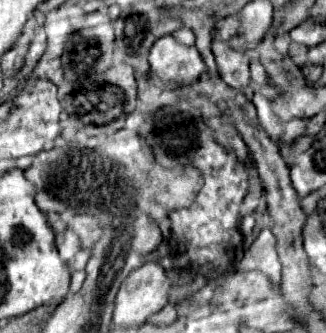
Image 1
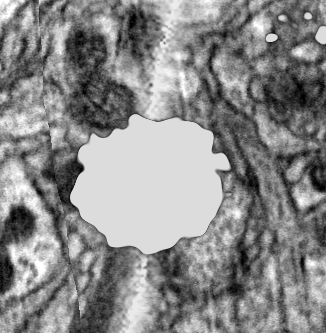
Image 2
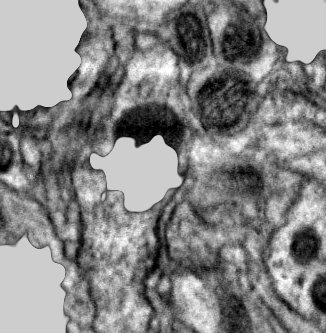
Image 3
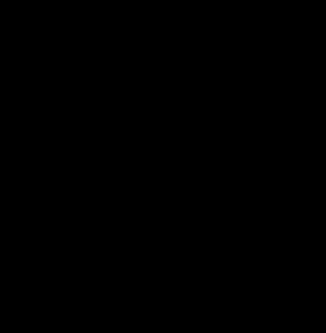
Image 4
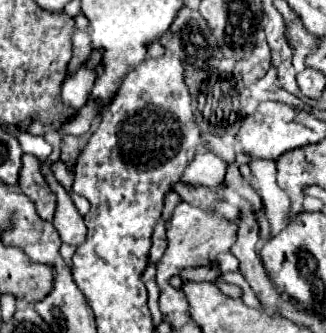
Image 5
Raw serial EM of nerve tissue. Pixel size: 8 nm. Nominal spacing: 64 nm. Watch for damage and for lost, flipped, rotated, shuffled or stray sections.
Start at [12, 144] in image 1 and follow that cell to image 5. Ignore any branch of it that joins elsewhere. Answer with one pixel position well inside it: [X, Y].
[276, 128]

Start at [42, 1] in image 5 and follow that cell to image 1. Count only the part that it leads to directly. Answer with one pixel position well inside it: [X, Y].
[253, 19]

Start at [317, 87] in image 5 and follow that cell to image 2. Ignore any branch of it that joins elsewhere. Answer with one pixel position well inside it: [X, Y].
[12, 42]

